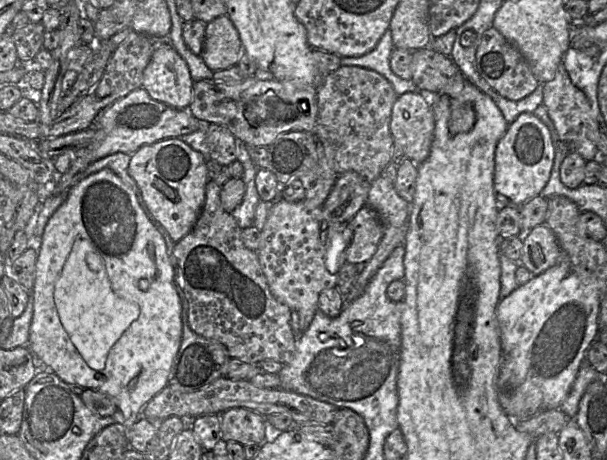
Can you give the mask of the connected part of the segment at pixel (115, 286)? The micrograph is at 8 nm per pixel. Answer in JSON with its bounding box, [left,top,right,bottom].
[27,168,183,430]

